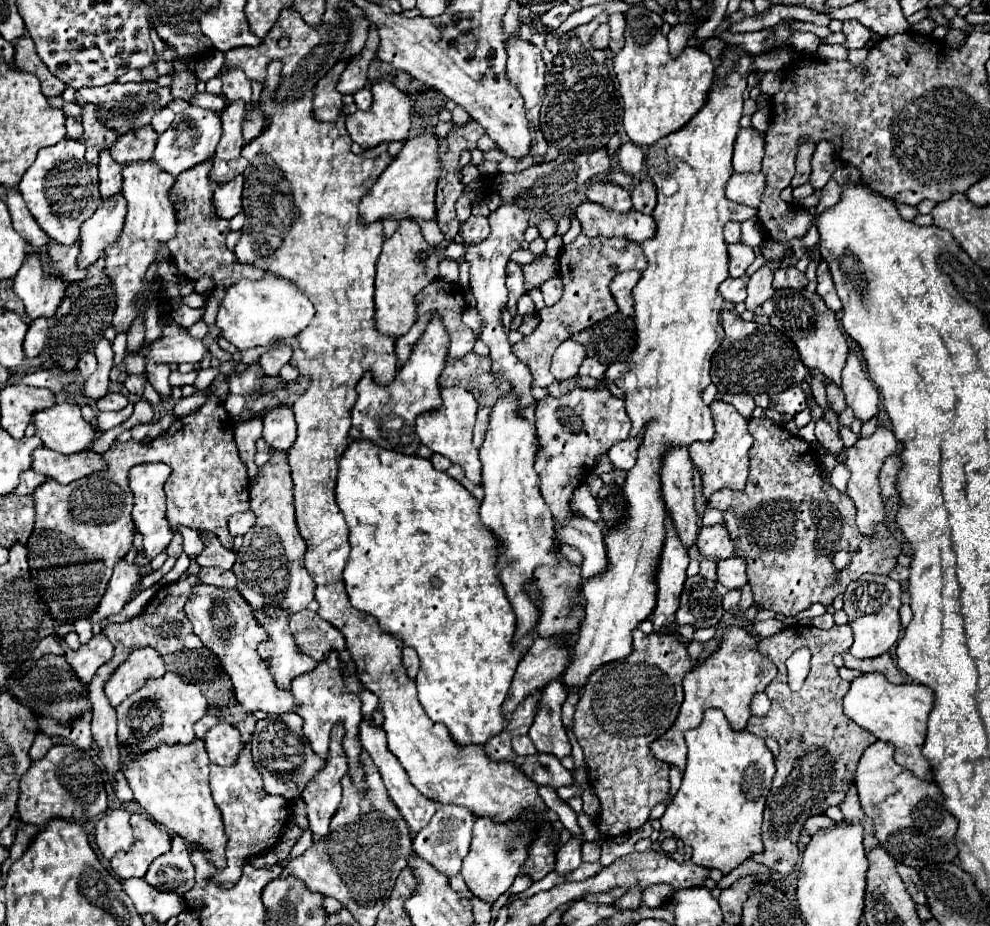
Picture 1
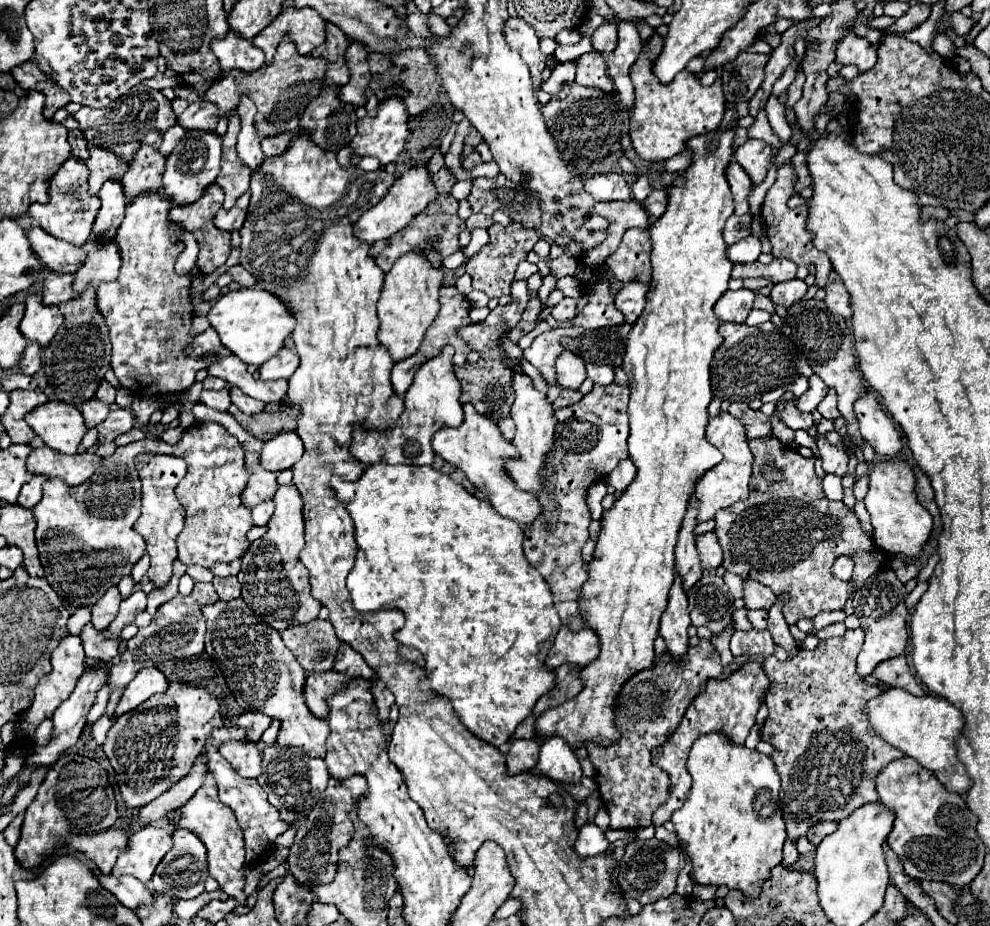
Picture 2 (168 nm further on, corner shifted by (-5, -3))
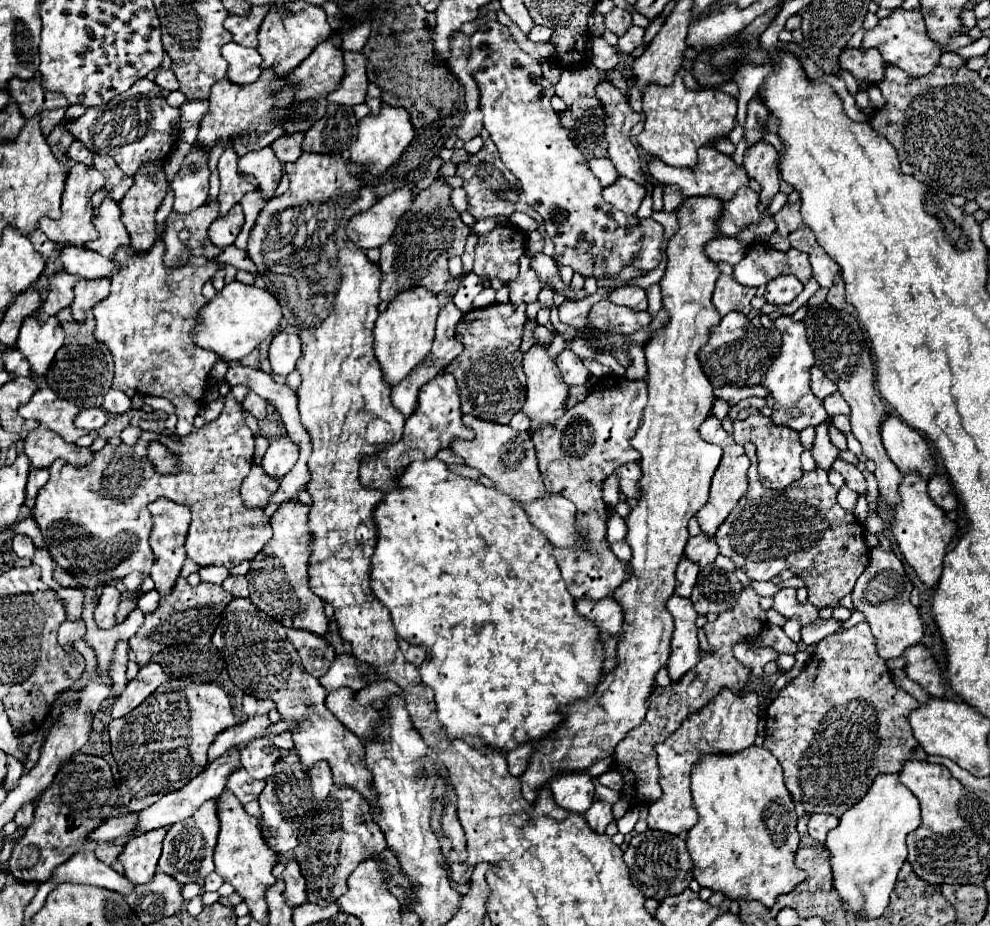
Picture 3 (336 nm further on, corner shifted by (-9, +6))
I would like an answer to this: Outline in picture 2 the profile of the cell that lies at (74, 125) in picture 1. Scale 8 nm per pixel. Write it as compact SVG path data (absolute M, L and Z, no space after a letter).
M73 129L73 131L69 133L71 155L75 155L77 159L87 159L87 157L89 157L89 147L87 147L87 141L83 141L81 135L83 135L83 133L79 133L77 129Z

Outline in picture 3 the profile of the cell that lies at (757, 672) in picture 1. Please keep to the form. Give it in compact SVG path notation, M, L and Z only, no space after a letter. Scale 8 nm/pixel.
M723 690L703 710L691 714L683 722L683 726L677 732L673 732L665 742L657 744L655 750L659 754L659 770L661 770L659 784L663 796L649 806L649 816L647 816L649 830L659 830L677 836L689 832L695 826L697 812L691 804L691 790L689 790L689 778L693 766L705 754L735 754L753 746L757 736L759 710L761 710L759 696L755 692L737 696L731 690Z

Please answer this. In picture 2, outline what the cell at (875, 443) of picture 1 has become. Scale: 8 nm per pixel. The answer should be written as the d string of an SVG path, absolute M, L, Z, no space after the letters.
M899 457L883 459L873 463L869 471L869 491L865 495L865 507L871 515L873 539L875 545L879 545L879 549L891 555L903 553L909 557L917 557L933 529L933 517L917 501L913 487L915 487L915 477L905 459Z

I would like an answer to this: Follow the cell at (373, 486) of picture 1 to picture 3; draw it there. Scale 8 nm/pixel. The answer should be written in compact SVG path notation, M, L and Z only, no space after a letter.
M431 458L431 460L413 462L409 468L403 470L403 474L399 476L399 488L395 492L389 492L385 500L377 506L375 524L379 528L379 540L375 554L371 558L373 562L371 590L391 610L393 614L391 618L397 634L401 638L407 638L411 644L423 644L429 648L427 650L429 656L421 664L419 672L423 682L435 690L439 720L447 728L447 736L465 740L467 744L471 744L471 748L479 748L479 750L491 748L507 754L523 742L539 742L545 736L549 736L561 724L559 710L563 706L569 706L575 700L589 698L595 692L597 684L603 680L603 660L605 660L603 644L599 640L599 630L593 622L585 620L585 616L581 616L575 610L575 598L565 588L559 566L553 558L551 542L543 536L543 532L539 534L539 528L535 528L529 522L527 514L519 504L507 500L507 496L503 496L495 488L485 488L475 480L453 474L445 462Z

